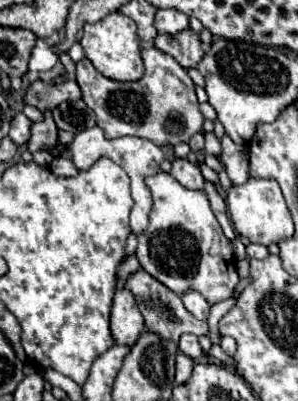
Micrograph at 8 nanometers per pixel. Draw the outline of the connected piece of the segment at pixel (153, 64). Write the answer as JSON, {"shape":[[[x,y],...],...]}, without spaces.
{"shape":[[[155,46],[145,48],[141,58],[145,62],[145,74],[137,82],[111,80],[99,74],[87,58],[77,62],[77,84],[83,92],[85,104],[97,116],[97,126],[105,130],[107,138],[139,136],[151,140],[157,146],[187,142],[195,132],[203,130],[205,120],[199,112],[193,80],[173,56],[159,52]]]}

